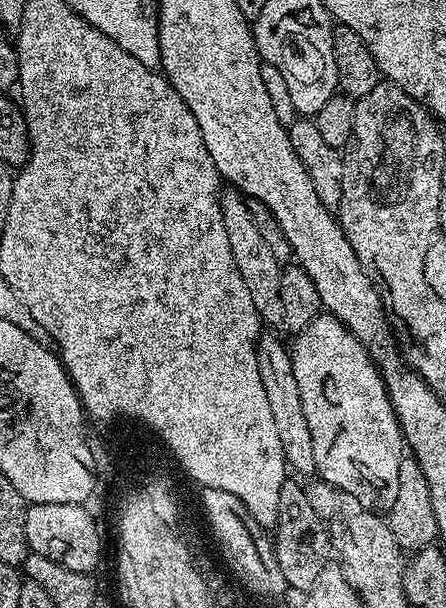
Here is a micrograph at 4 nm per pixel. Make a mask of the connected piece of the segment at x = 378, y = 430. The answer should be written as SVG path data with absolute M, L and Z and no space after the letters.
M319 313L293 338L294 345L292 343L290 352L292 373L296 373L304 417L308 417L308 430L312 432L312 450L316 453L317 474L321 482L344 489L344 493L352 493L364 509L389 512L392 501L396 501L396 489L400 489L398 478L400 461L404 458L404 440L378 364L363 343L335 315L329 313Z

